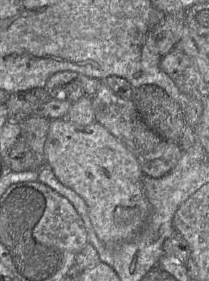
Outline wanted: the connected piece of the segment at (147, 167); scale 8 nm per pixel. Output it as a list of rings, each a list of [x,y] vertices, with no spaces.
[[[105,82],[91,98],[95,121],[104,126],[121,141],[136,157],[145,176],[160,178],[167,175],[179,162],[182,149],[176,143],[161,138],[141,119],[132,99],[117,95]]]

